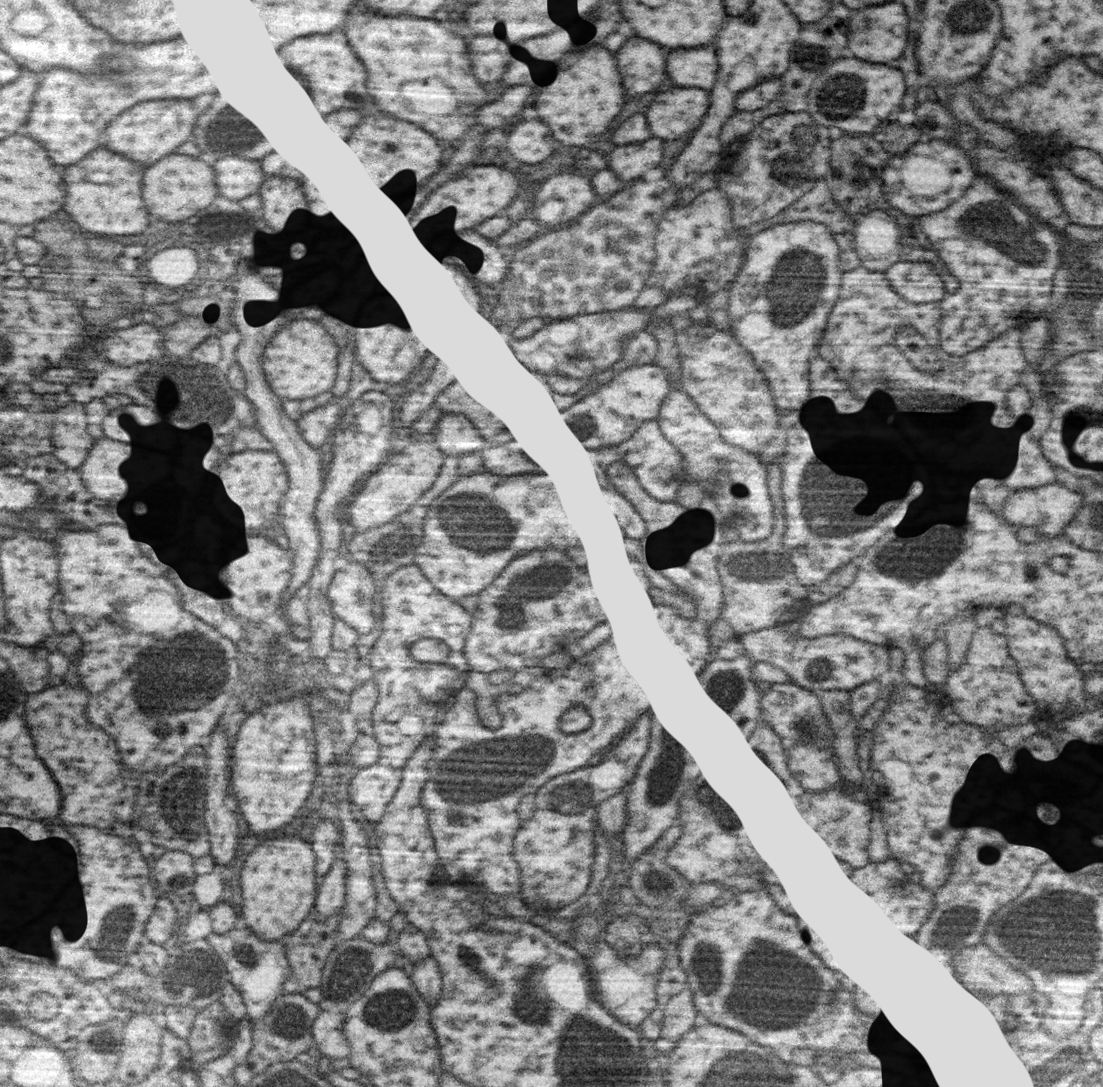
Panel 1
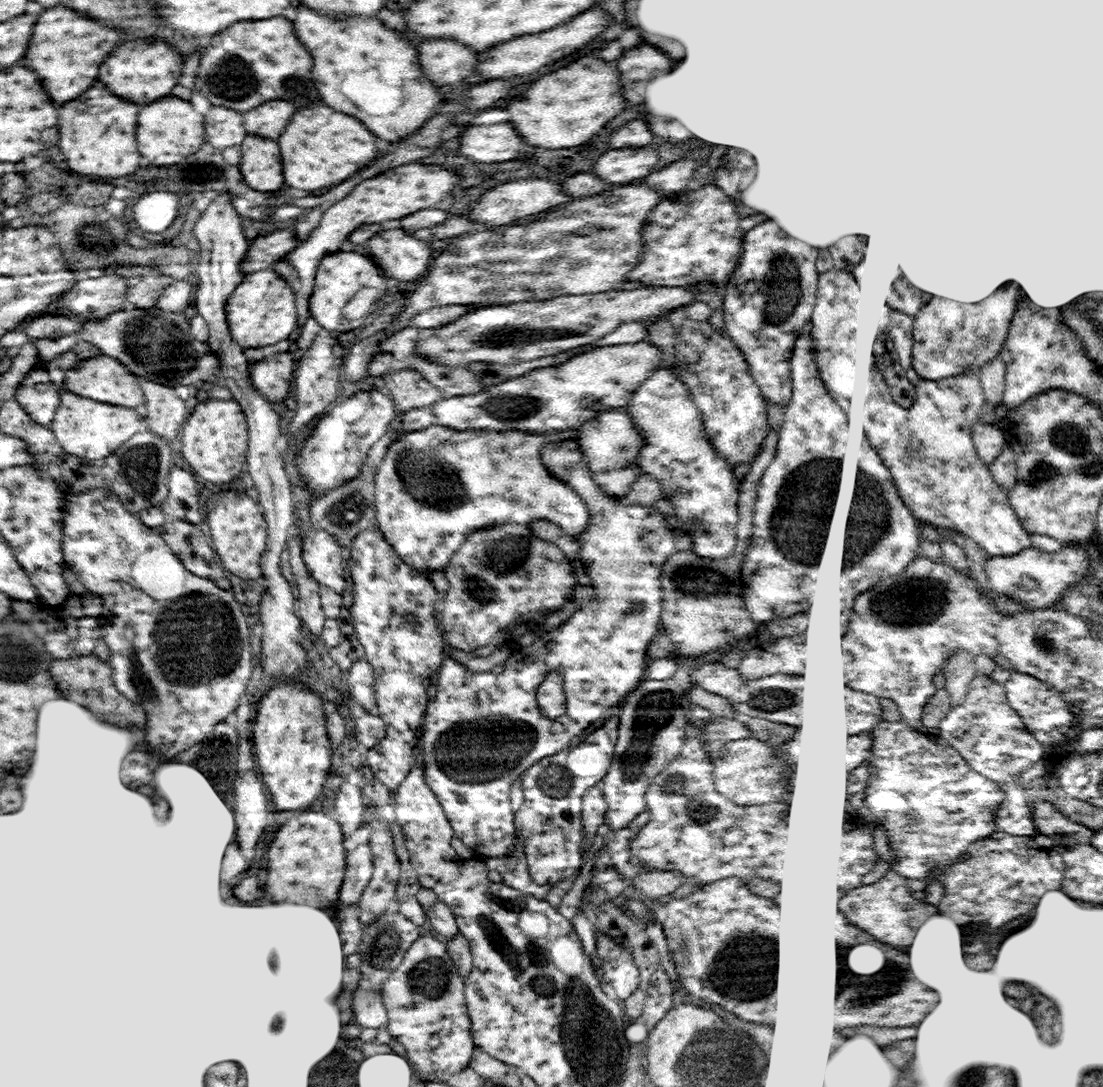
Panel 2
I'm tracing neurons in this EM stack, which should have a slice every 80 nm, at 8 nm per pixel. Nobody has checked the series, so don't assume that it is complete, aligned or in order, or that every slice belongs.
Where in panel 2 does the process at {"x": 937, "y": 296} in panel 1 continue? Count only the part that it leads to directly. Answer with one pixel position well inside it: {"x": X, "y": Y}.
{"x": 902, "y": 288}

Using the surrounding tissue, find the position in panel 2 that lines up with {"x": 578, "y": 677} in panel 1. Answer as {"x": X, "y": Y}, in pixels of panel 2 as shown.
{"x": 549, "y": 661}

